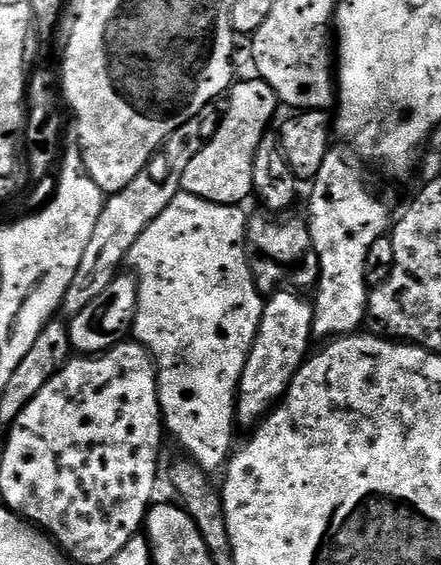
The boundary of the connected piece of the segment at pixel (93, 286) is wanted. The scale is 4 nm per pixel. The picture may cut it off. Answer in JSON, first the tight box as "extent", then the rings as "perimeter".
{"extent":[63,167,182,315],"perimeter":[[[175,167],[166,177],[146,171],[131,179],[123,191],[112,194],[106,200],[103,211],[99,215],[99,223],[95,223],[95,231],[91,235],[91,243],[87,243],[87,251],[83,251],[83,263],[79,263],[79,271],[75,271],[75,279],[71,279],[71,287],[67,287],[67,295],[63,306],[66,314],[72,315],[83,311],[95,295],[106,289],[122,272],[121,264],[126,264],[127,258],[132,254],[135,243],[147,231],[147,227],[182,192],[181,169]]]}

